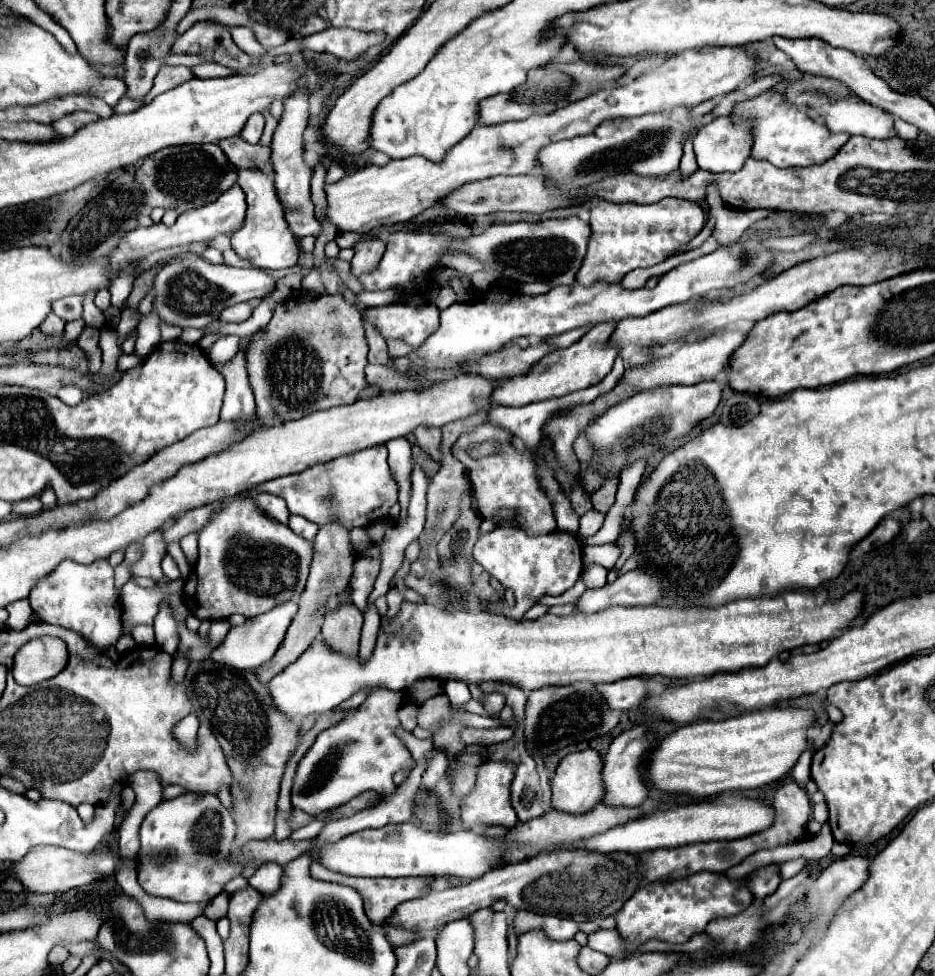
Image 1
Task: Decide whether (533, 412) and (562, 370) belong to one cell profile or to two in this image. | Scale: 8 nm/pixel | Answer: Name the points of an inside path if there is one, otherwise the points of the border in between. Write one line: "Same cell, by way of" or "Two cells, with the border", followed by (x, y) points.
Two cells, with the border (492, 405), (521, 407), (528, 405), (528, 403), (565, 397), (570, 393), (587, 389), (600, 383), (610, 373), (615, 360), (619, 356)

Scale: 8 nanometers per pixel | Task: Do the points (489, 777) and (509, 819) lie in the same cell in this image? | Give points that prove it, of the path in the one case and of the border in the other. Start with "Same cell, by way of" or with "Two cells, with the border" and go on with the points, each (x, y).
Same cell, by way of (491, 815)

